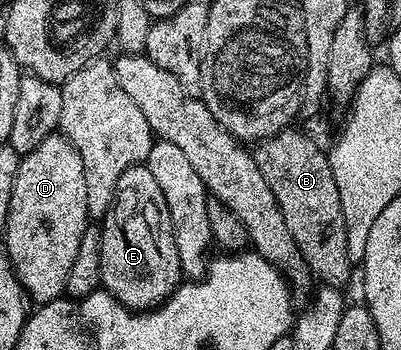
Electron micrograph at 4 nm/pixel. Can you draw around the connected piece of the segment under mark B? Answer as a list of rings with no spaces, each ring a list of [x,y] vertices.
[[[290,126],[260,141],[252,149],[253,161],[259,166],[263,178],[267,178],[267,186],[271,186],[275,202],[279,202],[279,210],[283,210],[287,230],[291,230],[291,238],[295,238],[310,273],[316,279],[318,276],[322,285],[344,289],[349,275],[355,268],[355,261],[349,257],[347,250],[347,226],[343,218],[343,202],[339,202],[339,186],[335,186],[326,149],[324,147],[321,149],[311,137],[304,136],[295,129],[296,127]]]

